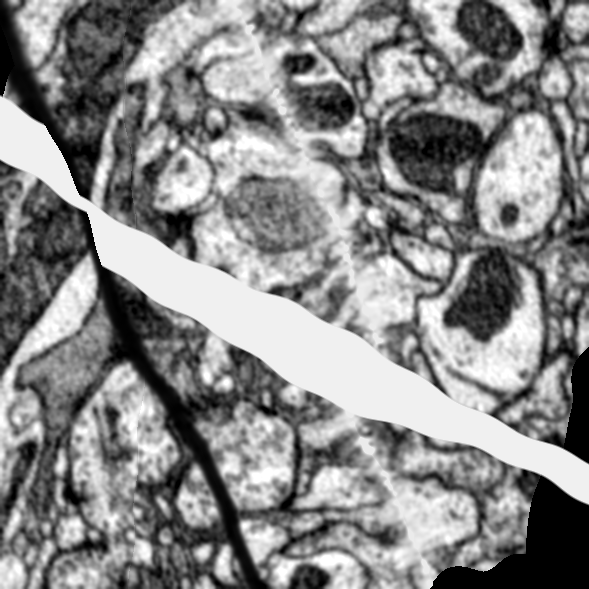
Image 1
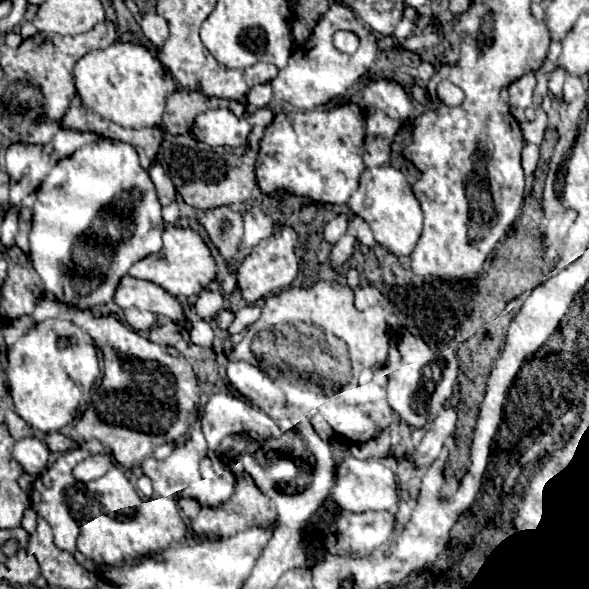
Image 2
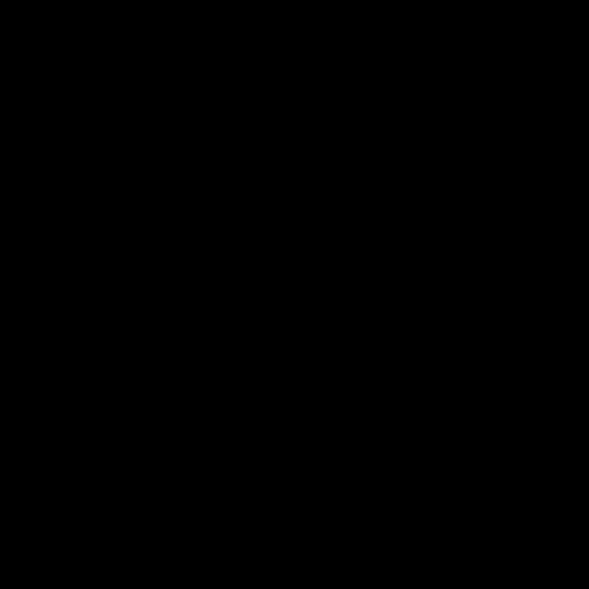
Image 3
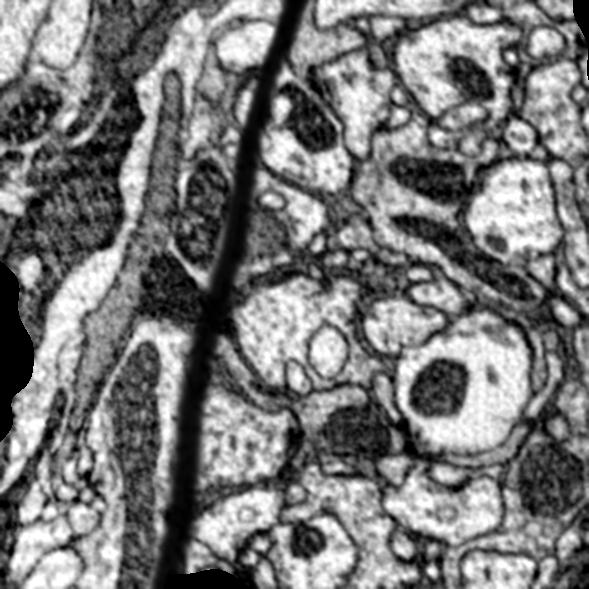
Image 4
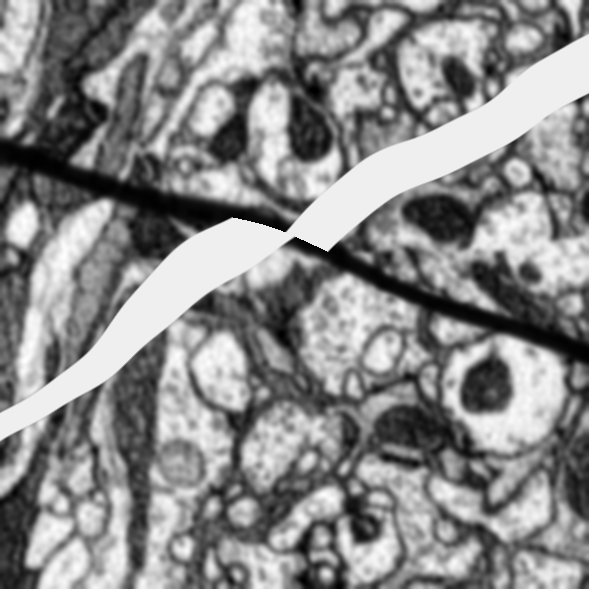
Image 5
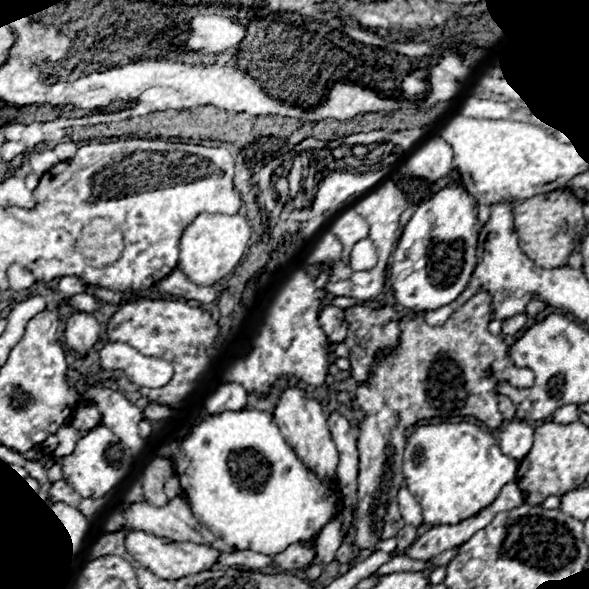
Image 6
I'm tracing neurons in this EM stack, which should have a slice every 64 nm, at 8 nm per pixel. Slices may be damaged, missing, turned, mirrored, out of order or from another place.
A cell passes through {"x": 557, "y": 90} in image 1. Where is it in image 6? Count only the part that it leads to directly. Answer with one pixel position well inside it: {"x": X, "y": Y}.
{"x": 515, "y": 440}

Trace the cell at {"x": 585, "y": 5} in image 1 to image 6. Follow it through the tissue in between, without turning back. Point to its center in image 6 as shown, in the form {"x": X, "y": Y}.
{"x": 560, "y": 457}

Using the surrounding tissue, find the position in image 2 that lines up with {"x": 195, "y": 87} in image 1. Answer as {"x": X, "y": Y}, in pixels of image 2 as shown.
{"x": 403, "y": 483}

